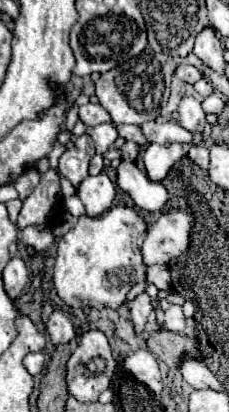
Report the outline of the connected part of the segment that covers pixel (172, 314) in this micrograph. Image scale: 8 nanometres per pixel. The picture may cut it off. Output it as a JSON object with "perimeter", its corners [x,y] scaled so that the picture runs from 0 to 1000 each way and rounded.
{"perimeter":[[[747,743],[721,757],[721,801],[738,801],[738,806],[799,806],[808,801],[808,767],[790,757],[790,743]]]}

